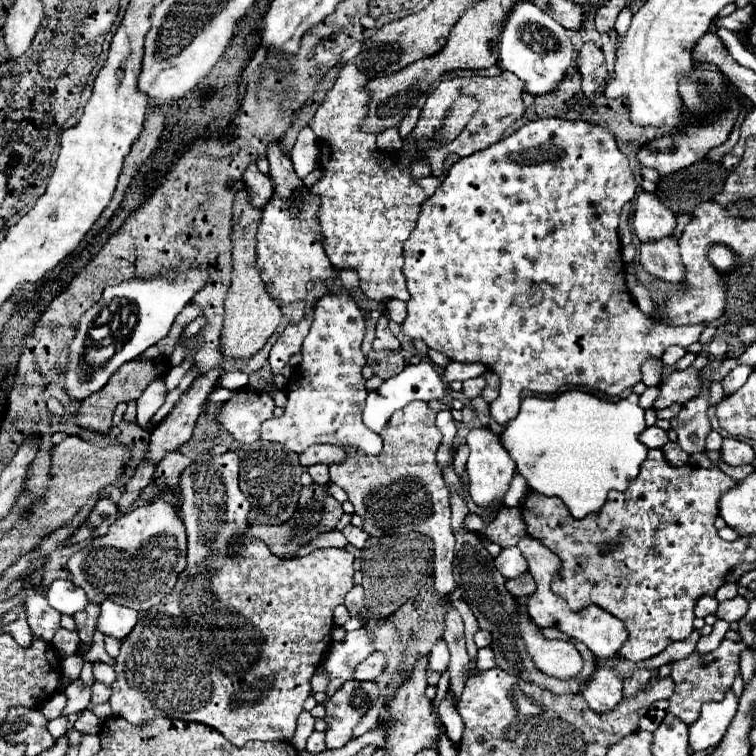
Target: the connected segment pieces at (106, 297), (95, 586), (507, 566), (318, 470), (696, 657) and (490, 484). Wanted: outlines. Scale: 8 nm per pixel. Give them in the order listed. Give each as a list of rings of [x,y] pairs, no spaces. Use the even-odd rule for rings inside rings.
[[[190,269],[186,273],[178,273],[176,277],[170,273],[168,277],[132,279],[116,287],[106,287],[102,299],[82,315],[76,337],[70,345],[70,359],[66,365],[66,391],[70,399],[82,401],[102,389],[122,363],[132,361],[166,337],[174,317],[184,309],[184,305],[188,305],[206,281],[206,269]],[[92,341],[98,349],[92,349]]]
[[[164,491],[158,499],[120,515],[106,535],[92,539],[92,543],[86,545],[84,551],[78,551],[70,557],[68,569],[72,573],[72,581],[88,593],[90,603],[100,605],[102,601],[110,599],[136,611],[148,611],[174,587],[176,577],[186,567],[186,529],[182,527],[180,507],[172,505],[174,499],[174,491]]]
[[[518,547],[502,549],[500,555],[494,559],[494,565],[506,579],[520,577],[526,571],[526,559],[524,559],[524,555],[520,553]]]
[[[312,465],[312,467],[308,467],[308,473],[314,479],[314,483],[318,483],[318,485],[326,485],[330,481],[328,479],[328,465]]]
[[[730,629],[714,653],[710,651],[710,653],[702,655],[702,653],[694,651],[694,655],[688,655],[686,659],[668,663],[670,677],[674,679],[674,685],[676,685],[674,693],[670,697],[670,713],[680,717],[686,725],[692,725],[698,719],[704,703],[722,701],[726,691],[732,687],[736,675],[740,673],[740,653],[744,649],[748,649],[748,645],[740,639],[740,633]]]
[[[472,429],[466,437],[466,445],[470,447],[470,457],[468,457],[470,497],[478,507],[494,507],[496,503],[502,505],[510,489],[510,481],[516,473],[516,463],[510,459],[508,451],[504,449],[500,435],[492,433],[490,429]]]

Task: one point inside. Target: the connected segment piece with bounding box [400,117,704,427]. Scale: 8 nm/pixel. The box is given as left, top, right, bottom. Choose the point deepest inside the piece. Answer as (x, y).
(515, 263)

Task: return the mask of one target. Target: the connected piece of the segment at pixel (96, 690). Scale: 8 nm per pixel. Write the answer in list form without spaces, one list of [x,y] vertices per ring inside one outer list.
[[[95,681],[92,685],[91,703],[94,705],[107,702],[112,694],[111,686]]]

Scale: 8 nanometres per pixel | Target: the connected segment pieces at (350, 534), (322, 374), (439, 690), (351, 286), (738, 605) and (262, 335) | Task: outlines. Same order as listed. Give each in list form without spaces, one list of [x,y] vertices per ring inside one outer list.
[[[348,525],[342,533],[346,535],[348,543],[352,543],[352,545],[354,545],[354,547],[358,547],[358,549],[362,549],[362,547],[364,547],[364,543],[366,543],[366,539],[368,539],[368,535],[366,535],[362,529],[354,527],[354,525]]]
[[[346,293],[324,295],[314,309],[310,333],[302,343],[302,363],[292,371],[286,383],[288,405],[282,417],[262,423],[262,439],[276,441],[294,453],[302,453],[312,445],[336,445],[340,449],[354,447],[366,455],[382,451],[382,437],[362,423],[366,387],[362,365],[366,357],[360,351],[364,339],[364,315]]]
[[[444,671],[444,675],[440,677],[440,681],[438,681],[438,685],[436,685],[436,697],[432,699],[432,711],[438,715],[438,703],[446,697],[446,693],[448,693],[448,673]]]
[[[352,269],[350,271],[340,271],[340,281],[346,287],[346,291],[360,289],[360,279],[358,279],[358,275]]]
[[[734,597],[734,599],[728,599],[728,601],[722,601],[718,605],[718,611],[716,611],[716,617],[728,621],[728,623],[734,623],[734,621],[740,621],[748,611],[748,601],[744,597]]]
[[[240,189],[234,199],[232,209],[232,283],[226,295],[226,313],[224,313],[224,327],[220,335],[218,351],[226,359],[234,361],[248,361],[252,355],[256,355],[268,337],[276,331],[278,323],[282,321],[280,307],[266,295],[264,283],[256,269],[256,227],[260,223],[260,209],[254,209],[248,199],[246,191]]]

